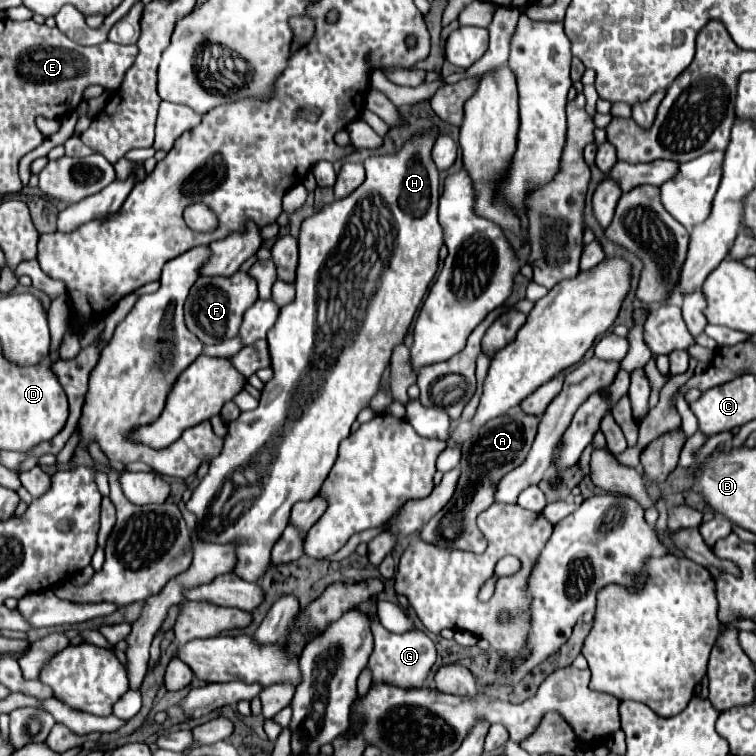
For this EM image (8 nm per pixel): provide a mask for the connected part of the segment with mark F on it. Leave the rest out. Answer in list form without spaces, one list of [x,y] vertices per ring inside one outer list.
[[[235,272],[233,276],[201,276],[185,302],[185,322],[203,344],[219,344],[237,336],[241,318],[255,300],[257,282],[247,272]]]

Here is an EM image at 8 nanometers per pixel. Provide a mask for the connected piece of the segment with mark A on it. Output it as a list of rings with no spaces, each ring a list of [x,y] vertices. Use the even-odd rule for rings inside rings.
[[[515,408],[513,412],[489,420],[485,426],[473,430],[471,438],[463,442],[463,456],[461,456],[461,482],[457,484],[453,502],[441,510],[441,514],[435,514],[419,532],[419,538],[427,544],[439,546],[439,548],[457,548],[457,550],[469,550],[469,552],[481,552],[485,550],[485,538],[479,534],[475,518],[489,508],[495,498],[493,490],[503,474],[517,468],[525,454],[529,454],[533,438],[537,434],[539,416],[525,414],[521,408]]]

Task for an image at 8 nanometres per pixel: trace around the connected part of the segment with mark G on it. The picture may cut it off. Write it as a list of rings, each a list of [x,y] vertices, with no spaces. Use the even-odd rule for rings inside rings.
[[[373,598],[357,604],[357,610],[361,610],[371,620],[371,632],[375,638],[375,648],[373,648],[373,654],[367,664],[367,670],[371,670],[371,684],[391,684],[391,686],[397,686],[403,690],[425,686],[427,676],[437,660],[437,648],[435,648],[433,640],[421,630],[407,632],[407,634],[393,634],[393,632],[385,630],[379,624],[377,604]]]

